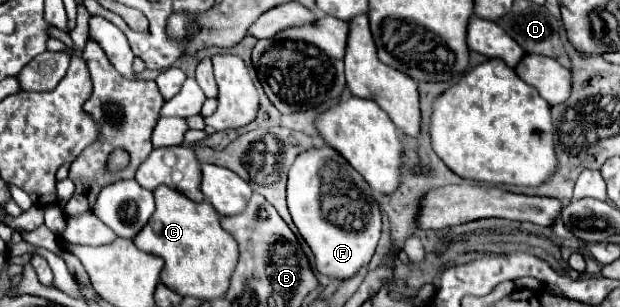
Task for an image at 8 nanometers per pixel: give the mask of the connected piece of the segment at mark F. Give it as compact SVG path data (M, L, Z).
M321 147L321 149L309 149L305 153L301 153L291 171L289 171L289 181L287 181L287 205L289 205L289 213L293 217L293 223L297 225L301 237L305 239L305 243L311 247L313 255L315 255L315 271L321 275L327 275L331 279L351 279L359 273L361 267L369 265L379 235L381 235L381 227L377 217L371 217L361 231L345 231L339 229L335 225L331 225L323 211L321 211L321 167L327 163L329 155L333 153L333 149Z

